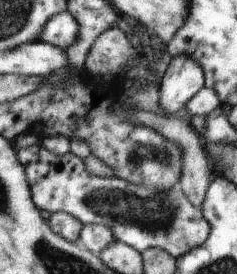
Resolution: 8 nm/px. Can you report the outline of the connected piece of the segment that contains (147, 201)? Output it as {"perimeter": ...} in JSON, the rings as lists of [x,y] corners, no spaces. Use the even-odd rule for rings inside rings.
{"perimeter":[[[36,142],[30,148],[20,148],[17,156],[27,172],[35,203],[50,213],[66,212],[85,225],[107,224],[118,241],[128,243],[143,253],[147,248],[163,248],[176,258],[188,254],[204,244],[212,230],[201,208],[188,200],[180,186],[156,192],[146,187],[127,183],[119,176],[100,177],[89,174],[84,159],[71,153],[57,155]]]}

